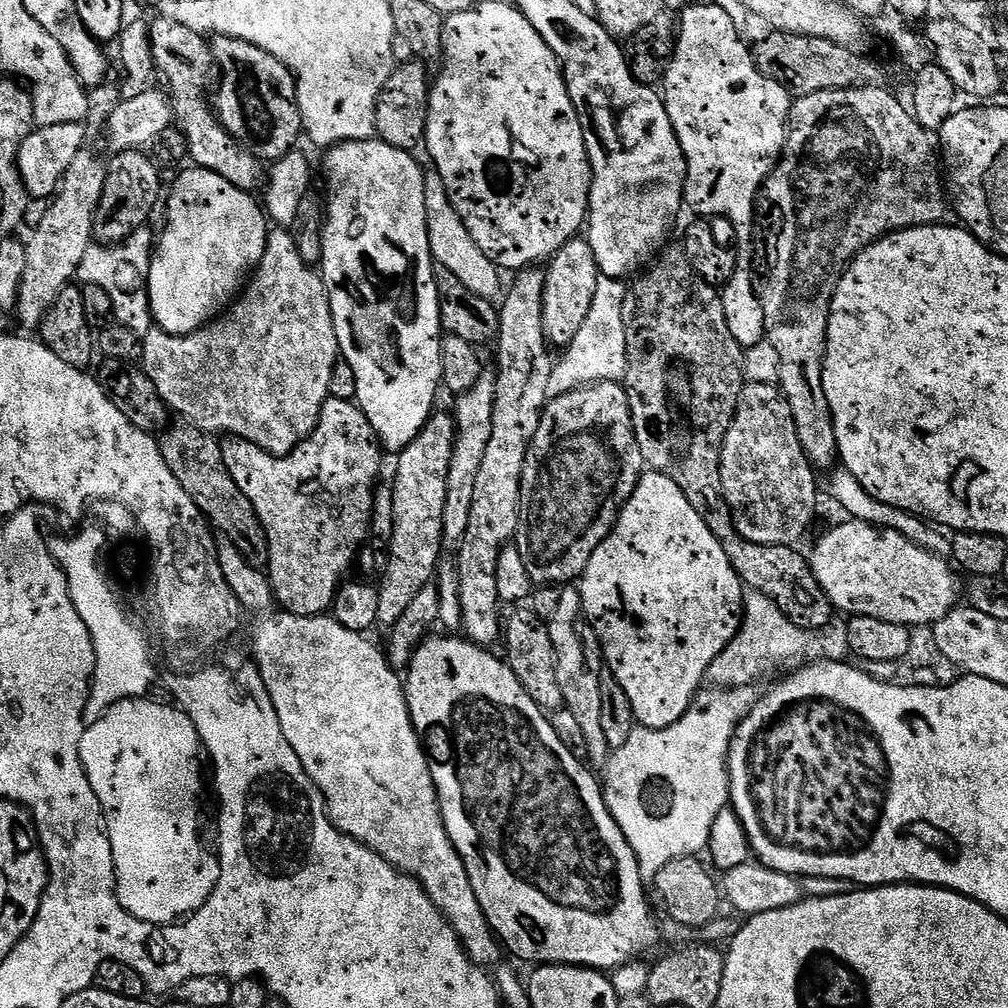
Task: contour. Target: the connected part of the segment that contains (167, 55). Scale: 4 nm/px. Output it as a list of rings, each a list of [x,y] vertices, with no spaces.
[[[156,18],[151,24],[151,40],[153,62],[155,71],[158,73],[159,79],[165,80],[167,91],[170,93],[172,101],[172,119],[175,127],[180,129],[181,134],[186,138],[188,143],[188,155],[191,163],[197,168],[205,168],[214,174],[218,174],[222,178],[226,178],[226,182],[230,182],[236,188],[240,188],[243,192],[255,193],[255,188],[261,187],[262,181],[265,179],[265,165],[260,163],[254,154],[250,154],[232,135],[220,125],[220,119],[216,117],[213,105],[210,103],[210,96],[204,93],[204,87],[209,84],[214,76],[214,57],[212,55],[211,43],[199,32],[190,30],[186,26],[182,26],[173,20]]]

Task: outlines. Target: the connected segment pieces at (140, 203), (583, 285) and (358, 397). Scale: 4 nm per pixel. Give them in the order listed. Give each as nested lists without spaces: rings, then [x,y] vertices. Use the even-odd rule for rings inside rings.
[[[141,149],[115,153],[109,161],[104,190],[93,220],[93,239],[104,247],[123,243],[143,229],[160,196],[159,165]]]
[[[584,238],[567,240],[556,255],[547,261],[543,304],[541,306],[541,330],[549,345],[560,344],[567,346],[578,332],[588,307],[592,304],[594,285],[598,280],[596,261],[592,259],[592,252],[588,249],[588,241]]]
[[[379,138],[358,141],[346,141],[335,144],[327,149],[328,157],[324,160],[324,168],[328,171],[328,204],[326,200],[326,215],[324,217],[324,241],[322,242],[322,258],[319,267],[322,269],[326,294],[332,311],[334,334],[338,338],[340,356],[348,363],[347,371],[356,380],[355,403],[360,405],[366,414],[372,431],[379,443],[387,447],[392,454],[399,453],[419,434],[424,424],[434,412],[432,399],[436,396],[436,382],[438,386],[437,364],[440,360],[440,339],[442,329],[440,324],[442,295],[440,288],[432,281],[432,264],[434,268],[434,248],[430,241],[430,224],[424,220],[424,172],[415,160],[411,151],[396,149]]]

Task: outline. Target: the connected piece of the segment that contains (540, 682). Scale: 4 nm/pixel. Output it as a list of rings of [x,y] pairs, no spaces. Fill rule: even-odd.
[[[518,608],[518,610],[512,613],[508,620],[505,619],[504,627],[502,630],[502,641],[504,640],[504,660],[508,668],[519,678],[520,684],[523,686],[524,691],[529,701],[535,705],[548,710],[548,712],[559,711],[563,707],[563,687],[559,684],[558,680],[558,668],[556,665],[556,652],[553,652],[554,641],[551,639],[548,632],[547,625],[544,620],[540,620],[530,610],[520,610],[524,608]]]

